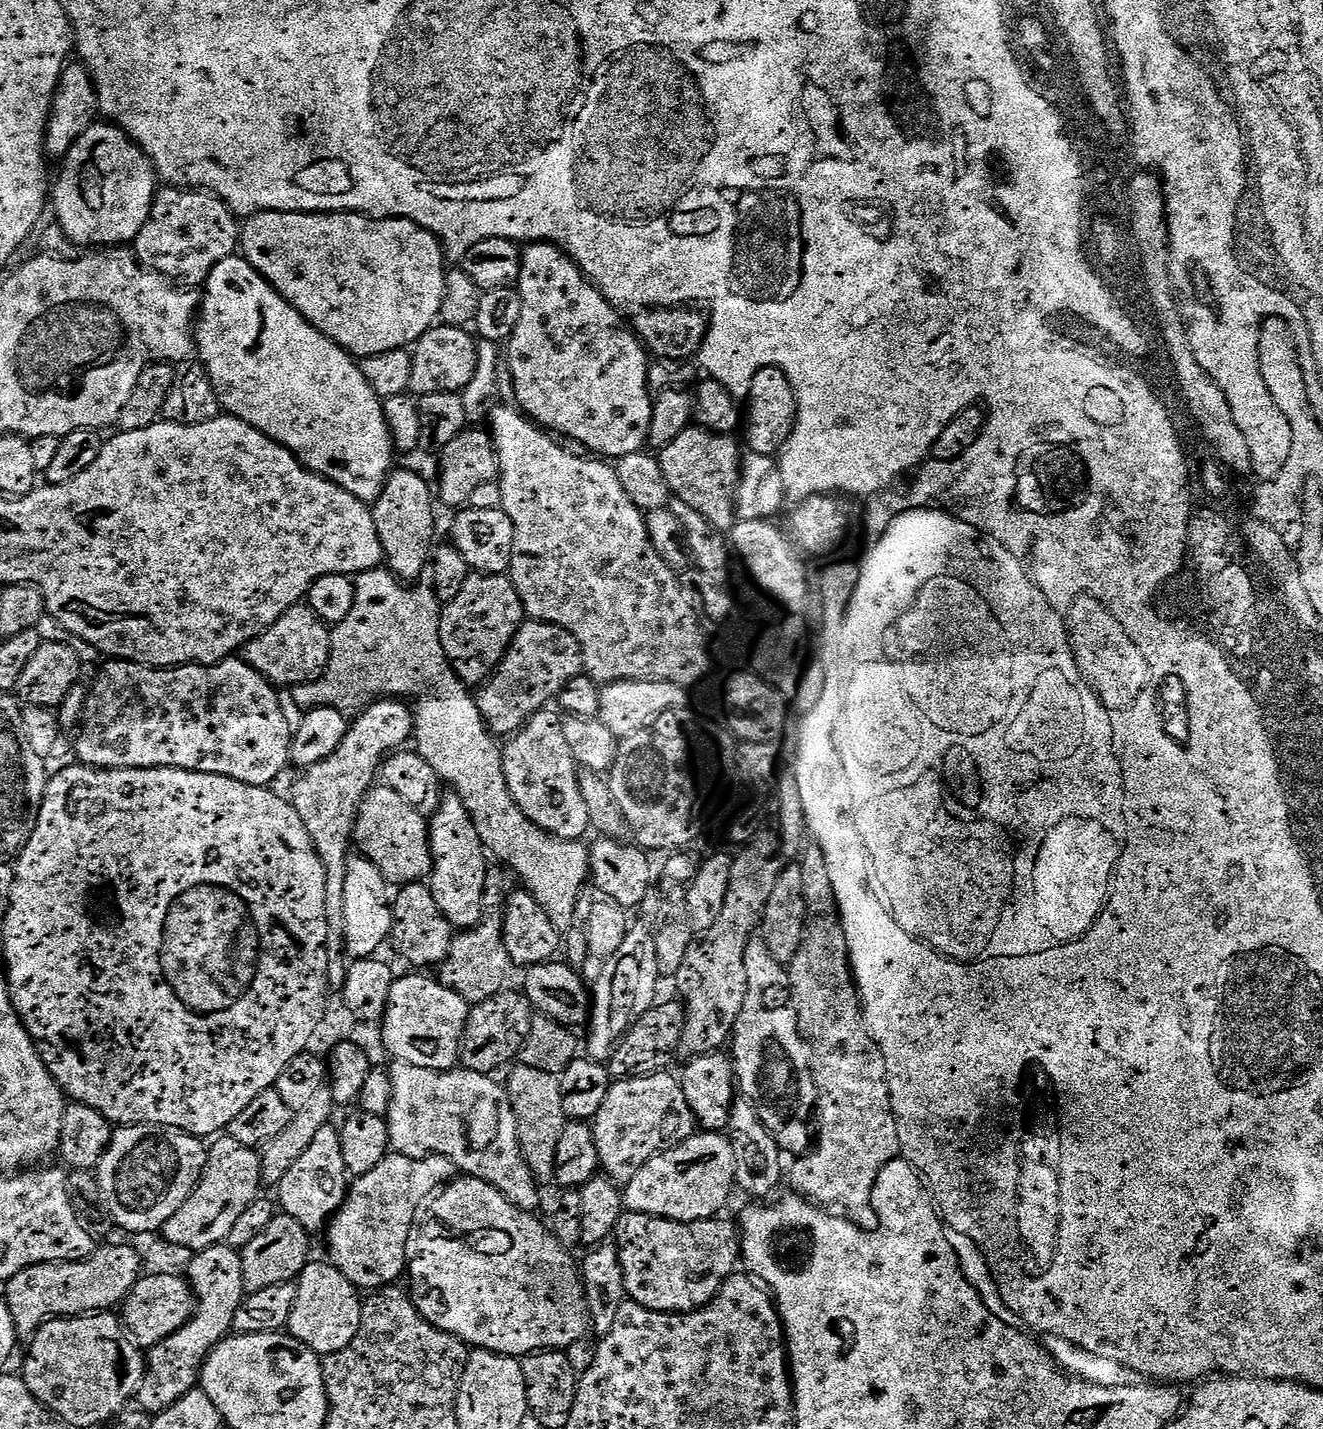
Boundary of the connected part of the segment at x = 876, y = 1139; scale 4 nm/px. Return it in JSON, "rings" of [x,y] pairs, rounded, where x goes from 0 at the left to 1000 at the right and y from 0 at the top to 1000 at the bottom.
{"rings":[[[614,589],[611,593],[603,600],[606,614],[609,619],[609,634],[611,646],[608,647],[608,656],[603,668],[596,677],[599,688],[599,696],[603,707],[605,723],[611,727],[614,733],[614,743],[617,751],[617,766],[618,768],[618,794],[615,803],[605,808],[594,820],[594,826],[599,829],[604,836],[620,843],[624,847],[631,847],[637,850],[652,861],[659,862],[665,857],[664,850],[659,843],[661,827],[664,822],[673,812],[680,809],[680,794],[677,787],[677,780],[674,777],[674,769],[671,762],[670,740],[661,729],[653,714],[653,707],[650,695],[647,691],[647,684],[644,682],[644,672],[639,662],[639,654],[632,637],[630,620],[627,620],[627,609],[624,609],[624,600],[620,591]]]}

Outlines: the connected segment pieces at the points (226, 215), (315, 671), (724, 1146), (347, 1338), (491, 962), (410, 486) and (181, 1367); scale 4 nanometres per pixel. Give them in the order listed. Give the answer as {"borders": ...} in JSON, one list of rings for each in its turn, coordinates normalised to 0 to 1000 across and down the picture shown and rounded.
{"borders":[[[[124,130],[115,139],[110,158],[103,164],[101,176],[108,188],[125,193],[131,199],[148,203],[157,195],[159,189],[168,181],[179,178],[181,174],[182,155],[172,146],[170,140],[160,135],[144,132]]],[[[228,421],[216,427],[216,430],[213,430],[207,438],[204,438],[186,451],[186,461],[189,467],[195,469],[207,480],[233,479],[246,469],[250,451],[249,437],[242,434],[232,422]]],[[[530,791],[525,794],[519,799],[515,799],[511,803],[505,806],[497,808],[479,822],[476,828],[471,829],[472,844],[475,848],[485,848],[492,851],[500,851],[504,854],[512,855],[528,855],[528,854],[539,853],[547,845],[550,836],[555,834],[556,828],[556,819],[555,819],[555,805],[553,799],[550,794],[543,792]]],[[[237,881],[222,896],[225,908],[222,908],[222,917],[219,920],[216,932],[234,945],[244,950],[262,945],[272,930],[275,910],[273,902],[263,896],[262,892],[247,881]]],[[[378,606],[370,607],[366,624],[366,639],[361,648],[342,654],[340,668],[332,675],[333,688],[343,693],[343,696],[348,697],[354,704],[367,701],[367,698],[373,698],[373,696],[382,693],[385,672],[381,659],[381,635],[384,633],[384,626],[389,624],[387,616],[389,613],[386,610]]],[[[302,328],[293,331],[293,337],[289,340],[289,346],[280,353],[280,357],[293,400],[302,406],[314,407],[320,397],[325,395],[328,386],[331,353],[328,349],[327,339],[326,341],[317,330]]],[[[172,869],[163,871],[147,877],[144,881],[141,895],[148,908],[148,917],[140,929],[128,934],[128,936],[119,939],[119,942],[111,944],[109,964],[102,976],[104,980],[137,980],[144,972],[149,971],[156,950],[175,932],[177,920],[180,920],[180,914],[184,910],[183,880],[179,874]]]]}

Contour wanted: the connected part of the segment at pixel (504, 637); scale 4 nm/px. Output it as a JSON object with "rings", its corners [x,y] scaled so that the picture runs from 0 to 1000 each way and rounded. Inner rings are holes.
{"rings":[[[366,400],[354,402],[346,418],[333,427],[334,455],[346,475],[354,480],[363,480],[370,476],[397,433],[392,413],[383,402],[369,403]]]}

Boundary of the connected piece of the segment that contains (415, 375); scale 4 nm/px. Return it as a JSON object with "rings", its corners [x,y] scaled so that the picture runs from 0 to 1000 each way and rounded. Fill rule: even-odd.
{"rings":[[[330,226],[329,228],[324,230],[322,234],[319,234],[317,237],[314,241],[311,241],[310,246],[311,248],[311,253],[313,253],[313,259],[310,262],[310,274],[311,276],[317,279],[322,276],[340,276],[341,274],[348,275],[350,272],[354,269],[355,266],[358,264],[359,257],[361,256],[361,244],[361,236],[358,234],[354,230],[344,230],[343,228],[337,228],[336,227]]]}

